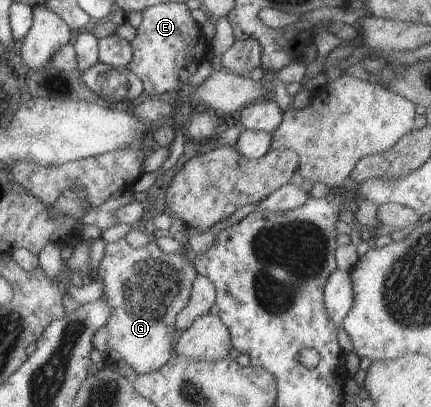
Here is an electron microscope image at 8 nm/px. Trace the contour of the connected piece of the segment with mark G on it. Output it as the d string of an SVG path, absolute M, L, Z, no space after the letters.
M125 238L107 242L94 276L103 280L102 300L108 302L112 312L107 323L94 333L93 347L110 363L123 361L123 365L131 365L138 375L159 371L169 361L176 319L189 301L197 275L185 256L164 253L154 239L137 248Z

